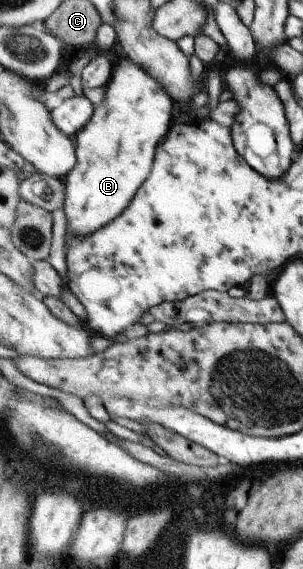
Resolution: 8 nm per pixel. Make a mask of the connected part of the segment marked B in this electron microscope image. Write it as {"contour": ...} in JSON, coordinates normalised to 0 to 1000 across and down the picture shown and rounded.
{"contour":[[[439,104],[389,107],[343,160],[347,172],[314,190],[300,213],[244,243],[254,290],[215,313],[218,417],[287,417],[422,367],[498,308],[518,258],[554,241],[571,216],[571,170]]]}

